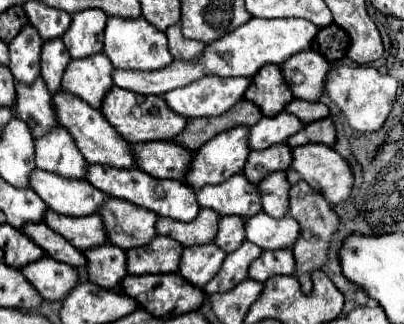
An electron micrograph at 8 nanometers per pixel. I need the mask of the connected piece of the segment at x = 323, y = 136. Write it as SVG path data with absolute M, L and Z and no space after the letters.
M329 118L321 120L321 122L311 122L307 124L299 134L291 136L287 140L287 144L291 148L297 148L297 146L305 146L309 142L319 142L319 144L325 144L325 146L333 146L337 140L337 132L335 132L335 126Z

